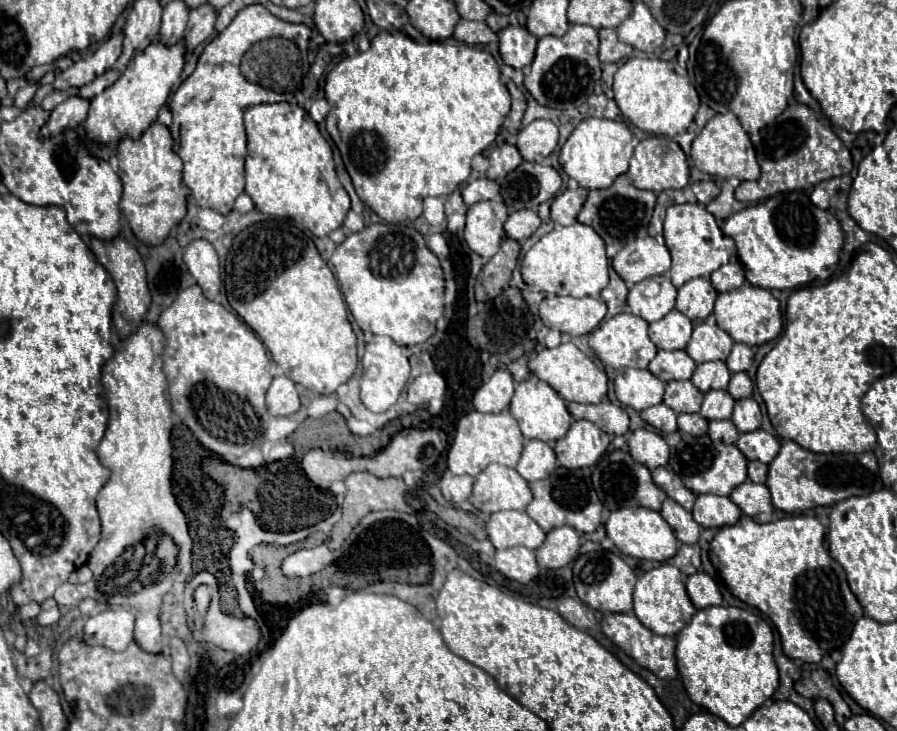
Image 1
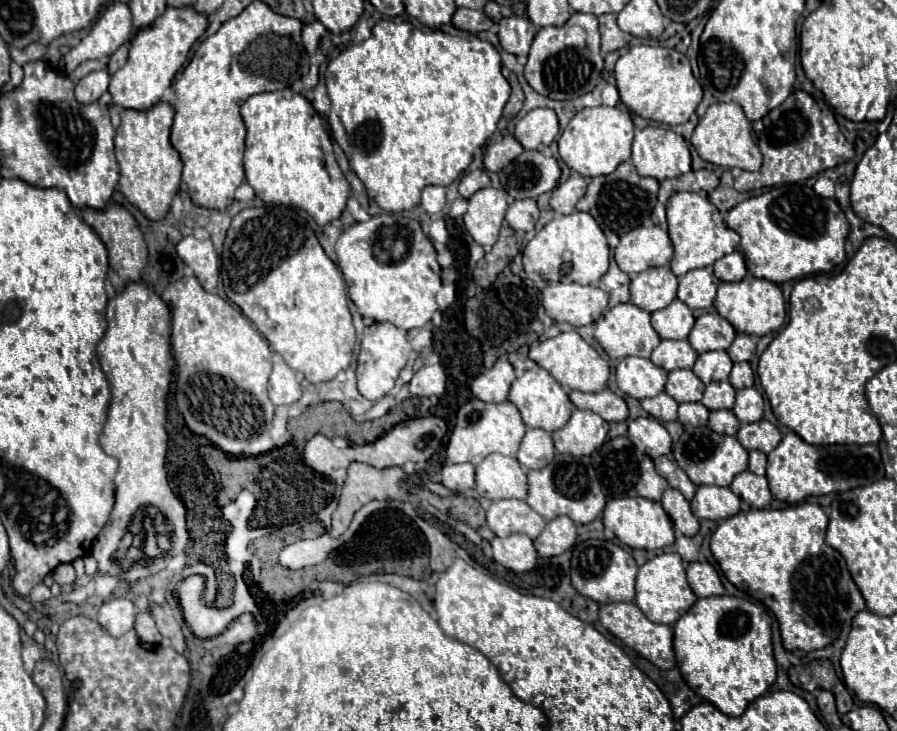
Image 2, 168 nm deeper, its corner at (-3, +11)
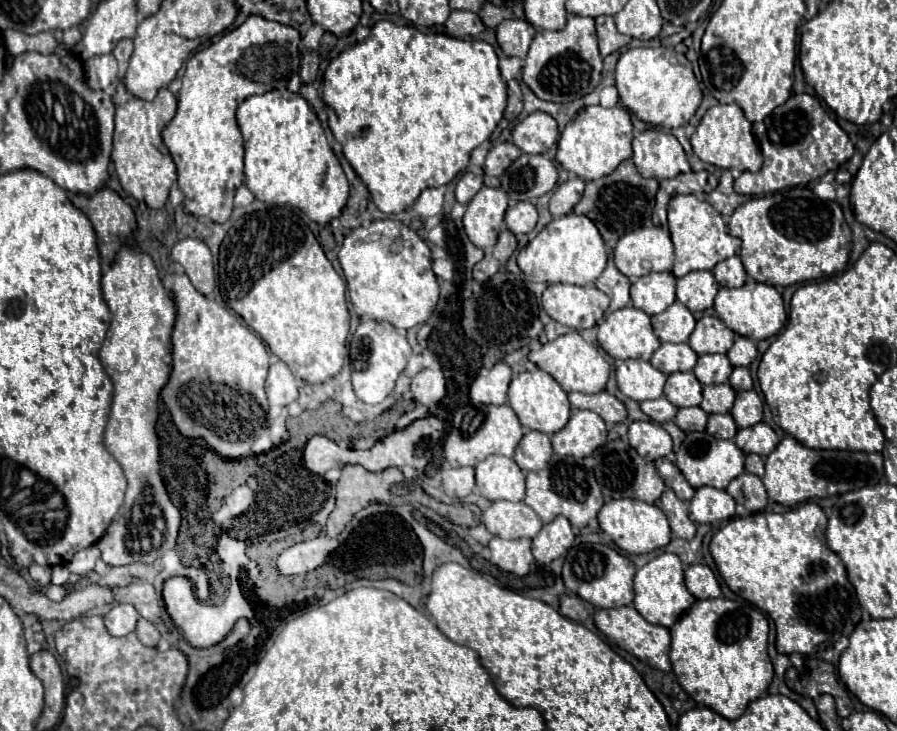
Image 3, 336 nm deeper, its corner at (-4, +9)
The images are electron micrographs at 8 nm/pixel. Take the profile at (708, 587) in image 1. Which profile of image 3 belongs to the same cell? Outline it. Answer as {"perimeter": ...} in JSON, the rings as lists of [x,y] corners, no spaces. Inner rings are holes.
{"perimeter":[[[691,564],[685,568],[685,584],[689,588],[689,592],[699,598],[719,598],[721,596],[721,588],[719,582],[713,574],[713,570],[705,564]]]}

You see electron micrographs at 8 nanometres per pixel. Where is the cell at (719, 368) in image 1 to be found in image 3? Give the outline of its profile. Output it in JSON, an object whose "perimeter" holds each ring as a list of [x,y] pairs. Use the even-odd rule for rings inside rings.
{"perimeter":[[[703,354],[699,356],[693,372],[701,384],[721,384],[729,380],[733,366],[729,364],[727,354]]]}

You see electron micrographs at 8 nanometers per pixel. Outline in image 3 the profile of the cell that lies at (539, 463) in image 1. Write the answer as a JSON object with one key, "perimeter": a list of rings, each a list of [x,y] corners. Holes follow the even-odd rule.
{"perimeter":[[[531,430],[521,438],[521,442],[515,450],[515,462],[519,464],[519,468],[523,472],[541,470],[547,466],[551,454],[553,454],[553,448],[551,448],[549,436],[543,432]]]}

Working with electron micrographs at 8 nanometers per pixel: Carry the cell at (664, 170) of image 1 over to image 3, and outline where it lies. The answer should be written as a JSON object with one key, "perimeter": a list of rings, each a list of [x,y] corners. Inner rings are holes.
{"perimeter":[[[645,130],[633,138],[633,162],[641,176],[657,180],[691,170],[679,140],[661,130]]]}

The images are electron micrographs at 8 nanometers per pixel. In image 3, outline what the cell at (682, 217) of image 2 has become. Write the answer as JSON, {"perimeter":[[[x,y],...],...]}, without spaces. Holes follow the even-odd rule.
{"perimeter":[[[675,195],[668,204],[668,227],[671,230],[671,240],[675,244],[675,264],[673,274],[677,278],[693,272],[693,270],[711,270],[717,262],[737,254],[741,240],[727,232],[727,226],[721,214],[706,201],[703,195]]]}

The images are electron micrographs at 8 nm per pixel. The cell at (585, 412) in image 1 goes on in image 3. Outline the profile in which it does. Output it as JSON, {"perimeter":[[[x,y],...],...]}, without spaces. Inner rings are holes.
{"perimeter":[[[571,392],[569,402],[573,408],[587,408],[597,412],[607,424],[617,424],[627,420],[627,410],[625,406],[609,392],[597,392],[597,394],[581,394],[581,392]]]}

